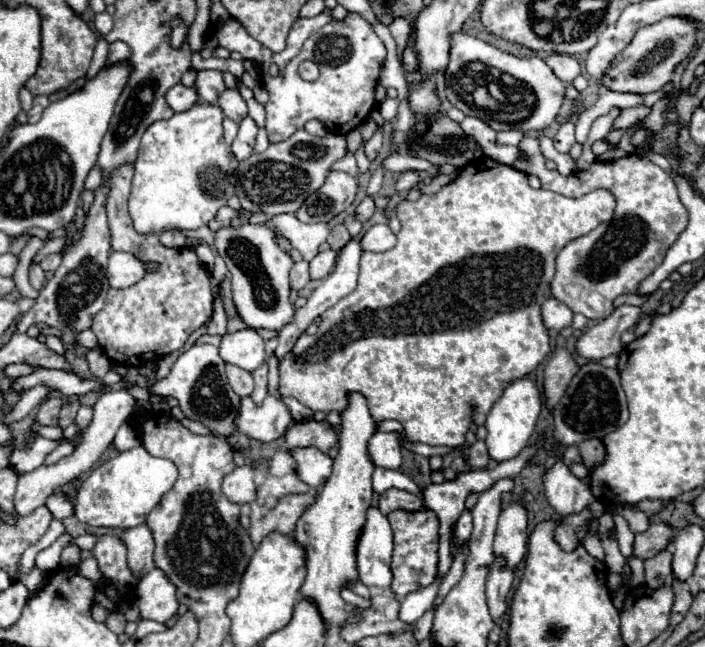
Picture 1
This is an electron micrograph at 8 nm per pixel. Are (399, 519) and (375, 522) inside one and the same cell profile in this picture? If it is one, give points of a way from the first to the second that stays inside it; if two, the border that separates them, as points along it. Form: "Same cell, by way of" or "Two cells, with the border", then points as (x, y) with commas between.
Two cells, with the border (387, 516), (388, 522), (390, 523), (390, 526), (393, 530), (393, 554), (390, 566), (393, 578), (391, 586), (389, 588)

